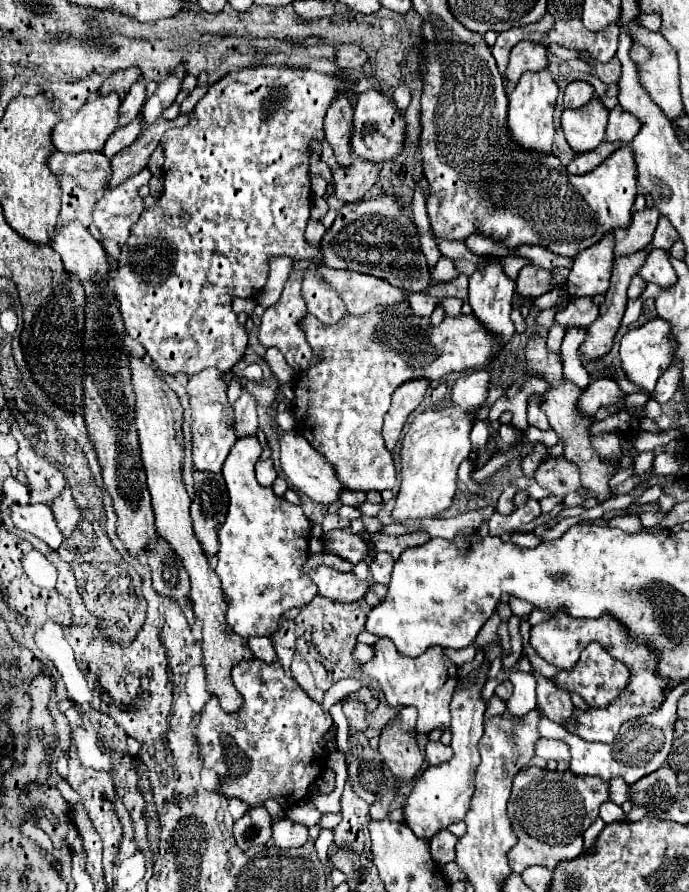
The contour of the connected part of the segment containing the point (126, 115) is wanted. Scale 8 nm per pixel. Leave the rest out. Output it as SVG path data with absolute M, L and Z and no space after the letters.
M138 81L136 85L130 87L126 99L120 105L120 127L128 125L144 107L146 101L146 81Z

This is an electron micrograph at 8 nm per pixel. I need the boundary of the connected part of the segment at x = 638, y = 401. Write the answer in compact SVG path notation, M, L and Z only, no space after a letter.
M654 319L654 321L648 321L646 325L642 325L642 327L638 327L638 329L628 331L628 333L622 337L622 343L620 343L620 359L622 359L622 371L624 371L626 379L632 381L634 385L642 387L642 391L626 393L626 395L624 395L624 401L626 401L630 407L644 405L644 403L650 399L658 377L660 377L660 375L670 367L670 363L672 363L672 341L668 341L668 329L666 329L664 321Z

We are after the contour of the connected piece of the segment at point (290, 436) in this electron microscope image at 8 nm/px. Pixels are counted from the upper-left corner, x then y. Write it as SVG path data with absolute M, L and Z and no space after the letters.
M282 433L282 439L280 439L280 465L282 465L282 471L286 473L286 477L290 479L290 483L306 493L310 499L314 499L316 503L322 503L322 505L332 505L340 499L340 493L346 489L344 485L340 485L342 481L338 479L336 475L336 469L332 467L332 463L326 461L326 457L322 453L318 453L304 437L300 437L298 433Z

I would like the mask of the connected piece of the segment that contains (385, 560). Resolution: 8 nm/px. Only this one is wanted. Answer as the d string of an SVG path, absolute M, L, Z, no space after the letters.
M376 553L376 555L374 555L374 561L372 561L372 565L370 565L372 579L374 579L376 583L388 585L394 563L396 563L396 561L392 559L392 555L388 555L388 553Z

